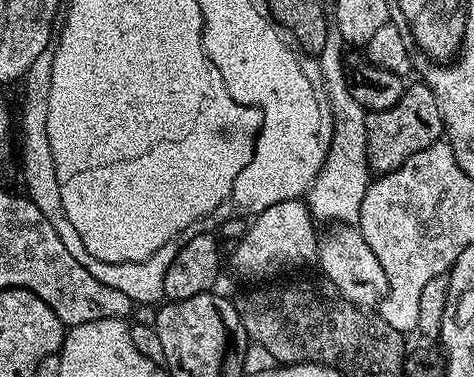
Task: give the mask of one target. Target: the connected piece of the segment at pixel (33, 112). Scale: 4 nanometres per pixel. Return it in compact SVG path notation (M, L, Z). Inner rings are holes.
M50 54L41 55L39 61L31 65L23 80L25 105L21 111L22 121L21 119L19 121L19 139L22 139L21 149L24 152L21 165L25 169L25 187L29 190L26 191L27 197L39 209L39 213L43 213L43 217L47 217L51 225L55 225L55 233L59 233L59 241L63 241L67 253L71 253L71 257L75 257L75 261L79 261L79 265L83 265L83 269L87 269L87 273L95 277L95 281L103 281L103 285L111 285L111 289L119 289L119 293L127 293L127 297L133 300L134 304L160 304L165 299L163 281L167 277L167 269L177 255L176 242L163 245L163 249L159 249L142 263L104 263L92 259L92 254L87 249L81 251L81 243L77 243L77 235L73 235L73 227L69 227L69 223L61 223L61 215L65 215L65 211L61 211L61 199L57 199L57 183L53 183L53 159L49 159L49 143L45 143L45 111L49 111L49 91L45 87L51 86L51 63Z

